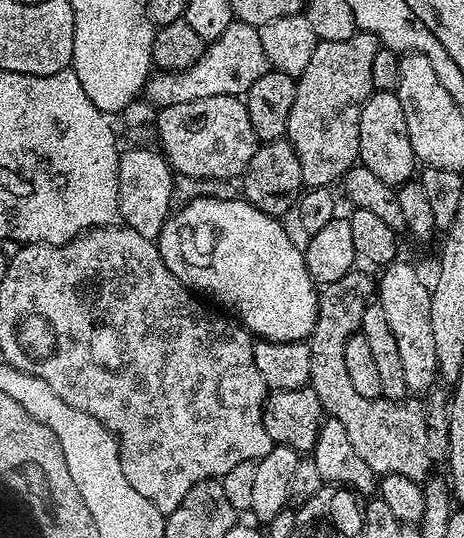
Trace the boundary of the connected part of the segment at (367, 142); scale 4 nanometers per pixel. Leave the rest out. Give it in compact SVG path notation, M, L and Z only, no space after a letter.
M372 92L367 102L361 106L358 164L369 167L369 171L373 171L377 179L392 187L398 187L403 182L412 180L417 169L417 158L413 151L413 143L409 143L409 131L405 127L405 111L401 111L398 92Z

